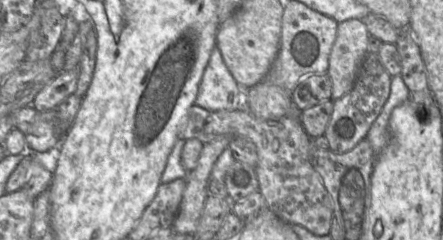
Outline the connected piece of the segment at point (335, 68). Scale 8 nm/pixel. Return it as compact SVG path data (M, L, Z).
M362 20L338 23L329 55L327 73L332 82L331 100L346 95L354 86L359 66L368 52L369 32Z

